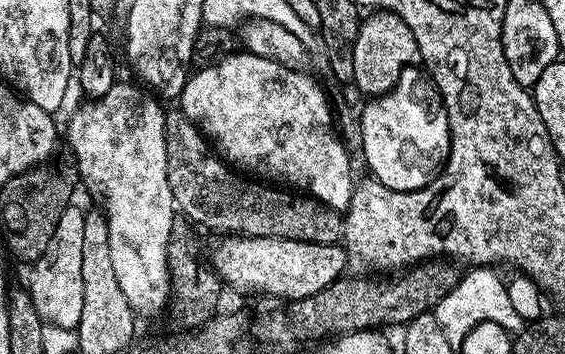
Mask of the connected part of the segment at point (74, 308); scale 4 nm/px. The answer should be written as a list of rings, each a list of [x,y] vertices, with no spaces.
[[[70,204],[58,219],[58,228],[54,228],[54,236],[50,236],[50,244],[46,244],[46,252],[38,261],[31,263],[32,275],[26,281],[28,295],[34,300],[34,308],[38,308],[38,316],[42,316],[45,324],[56,325],[75,331],[82,320],[82,224],[84,210]]]

